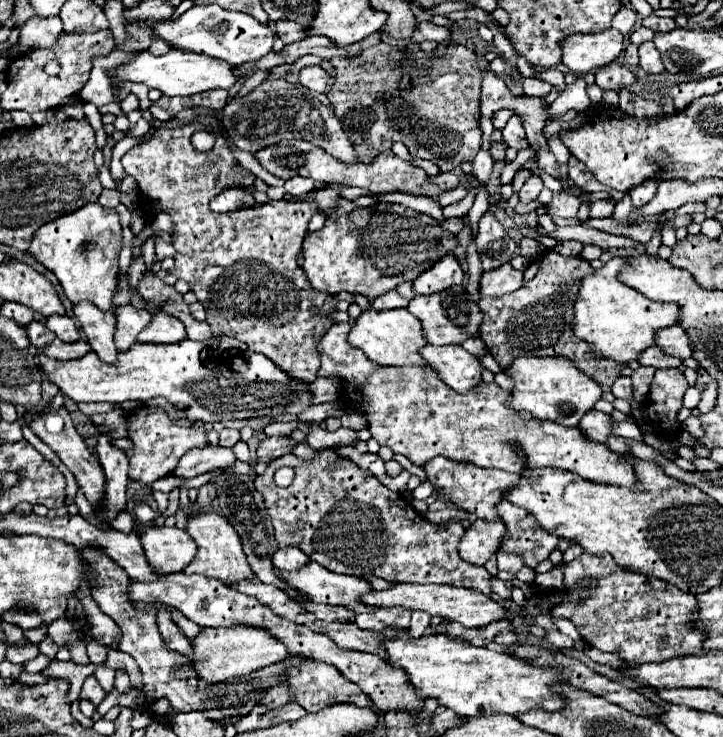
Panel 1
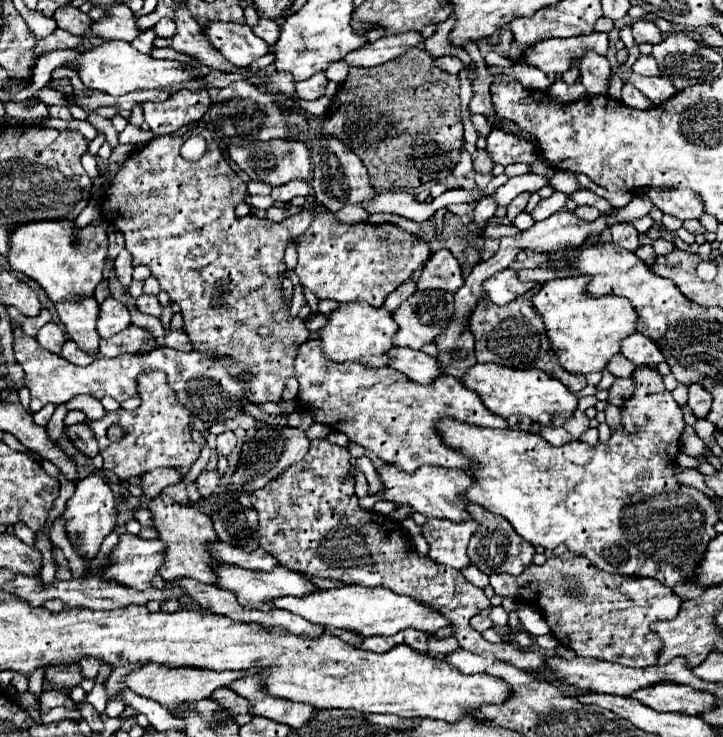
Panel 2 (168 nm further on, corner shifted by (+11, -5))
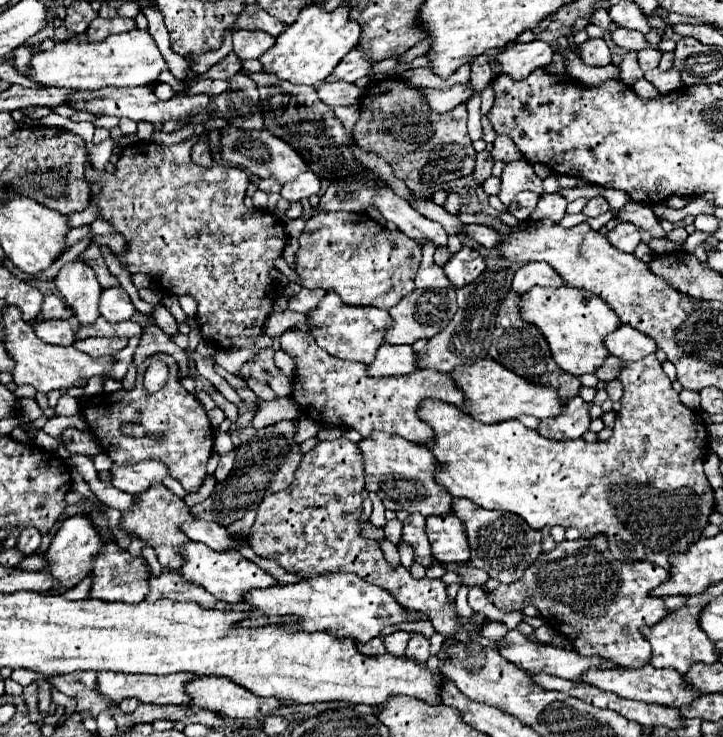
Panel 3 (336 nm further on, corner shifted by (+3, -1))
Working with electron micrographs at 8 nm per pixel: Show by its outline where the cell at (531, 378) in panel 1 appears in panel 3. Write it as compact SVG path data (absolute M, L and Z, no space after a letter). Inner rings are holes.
M483 358L467 366L457 366L451 372L451 378L465 392L467 406L463 408L463 412L471 414L479 422L493 424L509 418L519 418L521 414L531 414L543 420L543 418L553 418L561 414L561 410L565 410L565 404L557 398L557 390L545 384L525 382L525 378L513 374L511 370L505 370L499 362L493 362L491 358Z

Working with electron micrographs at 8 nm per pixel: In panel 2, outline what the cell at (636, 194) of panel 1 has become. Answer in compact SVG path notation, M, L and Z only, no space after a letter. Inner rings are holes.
M649 188L643 194L649 196L663 214L677 216L679 220L701 218L705 214L701 198L697 198L689 188Z

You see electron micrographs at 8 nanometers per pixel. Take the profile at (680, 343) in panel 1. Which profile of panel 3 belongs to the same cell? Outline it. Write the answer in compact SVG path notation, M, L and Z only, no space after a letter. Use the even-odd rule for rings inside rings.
M625 324L605 338L605 346L613 356L619 356L625 362L641 360L657 352L657 344L653 344L653 338L639 334L639 330L633 330Z

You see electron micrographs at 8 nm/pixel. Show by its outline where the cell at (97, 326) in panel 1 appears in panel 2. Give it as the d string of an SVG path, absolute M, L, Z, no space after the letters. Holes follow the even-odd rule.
M89 296L89 298L79 298L75 302L57 302L55 308L71 340L77 346L81 346L85 352L99 354L97 346L101 338L95 330L97 314L99 314L97 300Z

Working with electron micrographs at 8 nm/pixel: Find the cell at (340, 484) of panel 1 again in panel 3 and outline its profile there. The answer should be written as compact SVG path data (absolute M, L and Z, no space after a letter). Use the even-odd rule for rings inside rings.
M347 438L335 442L319 442L309 450L295 472L295 480L281 492L269 494L257 508L257 520L249 532L249 546L257 556L273 558L287 572L301 578L353 572L359 578L389 590L401 606L429 616L439 634L455 634L465 630L463 620L455 614L455 600L447 594L447 584L439 578L413 578L405 566L391 566L379 546L379 540L361 536L361 492L365 470L361 466L361 450Z

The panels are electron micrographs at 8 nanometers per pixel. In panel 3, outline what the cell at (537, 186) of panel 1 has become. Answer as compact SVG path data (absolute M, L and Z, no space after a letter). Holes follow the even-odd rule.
M525 190L525 192L517 194L517 198L509 204L509 212L511 212L515 218L519 218L519 220L527 220L529 214L533 212L537 200L539 200L539 194Z

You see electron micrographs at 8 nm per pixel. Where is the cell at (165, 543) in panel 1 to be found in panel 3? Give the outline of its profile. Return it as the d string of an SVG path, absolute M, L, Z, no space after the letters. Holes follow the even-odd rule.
M107 542L97 556L93 566L93 584L89 598L105 600L105 602L141 602L149 592L149 570L143 556L131 556L127 550L119 548L117 542Z

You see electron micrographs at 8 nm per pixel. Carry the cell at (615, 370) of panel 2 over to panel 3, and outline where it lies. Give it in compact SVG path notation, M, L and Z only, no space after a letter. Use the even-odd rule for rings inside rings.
M609 356L605 362L603 362L603 366L595 372L595 376L599 378L599 380L605 380L605 382L609 382L609 380L613 380L613 378L617 378L617 372L621 370L621 358L615 358L615 356Z

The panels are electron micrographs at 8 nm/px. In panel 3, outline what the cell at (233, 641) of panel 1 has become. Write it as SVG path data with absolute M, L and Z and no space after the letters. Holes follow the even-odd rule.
M111 670L107 672L99 672L97 676L97 684L99 684L99 692L103 696L109 696L113 702L121 702L123 698L137 698L143 704L159 704L159 706L167 706L167 704L189 704L189 694L185 690L185 686L193 680L199 678L197 674L165 674L165 676L153 676L153 674L113 674Z

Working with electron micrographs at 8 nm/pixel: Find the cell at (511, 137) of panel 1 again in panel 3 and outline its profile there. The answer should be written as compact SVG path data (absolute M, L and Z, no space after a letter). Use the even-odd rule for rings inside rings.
M505 134L497 136L493 142L493 160L501 160L501 162L515 162L515 160L525 160L525 156L517 150L517 146L513 146L511 138L505 138Z

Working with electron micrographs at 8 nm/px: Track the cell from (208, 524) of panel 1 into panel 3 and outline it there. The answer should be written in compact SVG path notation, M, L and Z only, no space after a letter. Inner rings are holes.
M159 482L159 484L153 484L145 494L139 496L139 502L131 512L123 514L121 526L125 530L129 530L131 534L137 534L149 546L153 546L157 550L157 558L163 568L179 570L185 564L185 558L181 558L179 548L189 544L189 538L185 534L181 534L179 526L183 526L185 522L193 522L193 520L199 520L199 518L191 514L185 500L175 496L165 484Z

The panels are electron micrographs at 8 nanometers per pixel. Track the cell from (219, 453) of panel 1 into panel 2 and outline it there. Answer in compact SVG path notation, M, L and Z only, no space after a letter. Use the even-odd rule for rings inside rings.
M157 468L141 474L141 490L147 498L155 498L161 494L163 488L177 484L183 480L183 474L173 468Z

